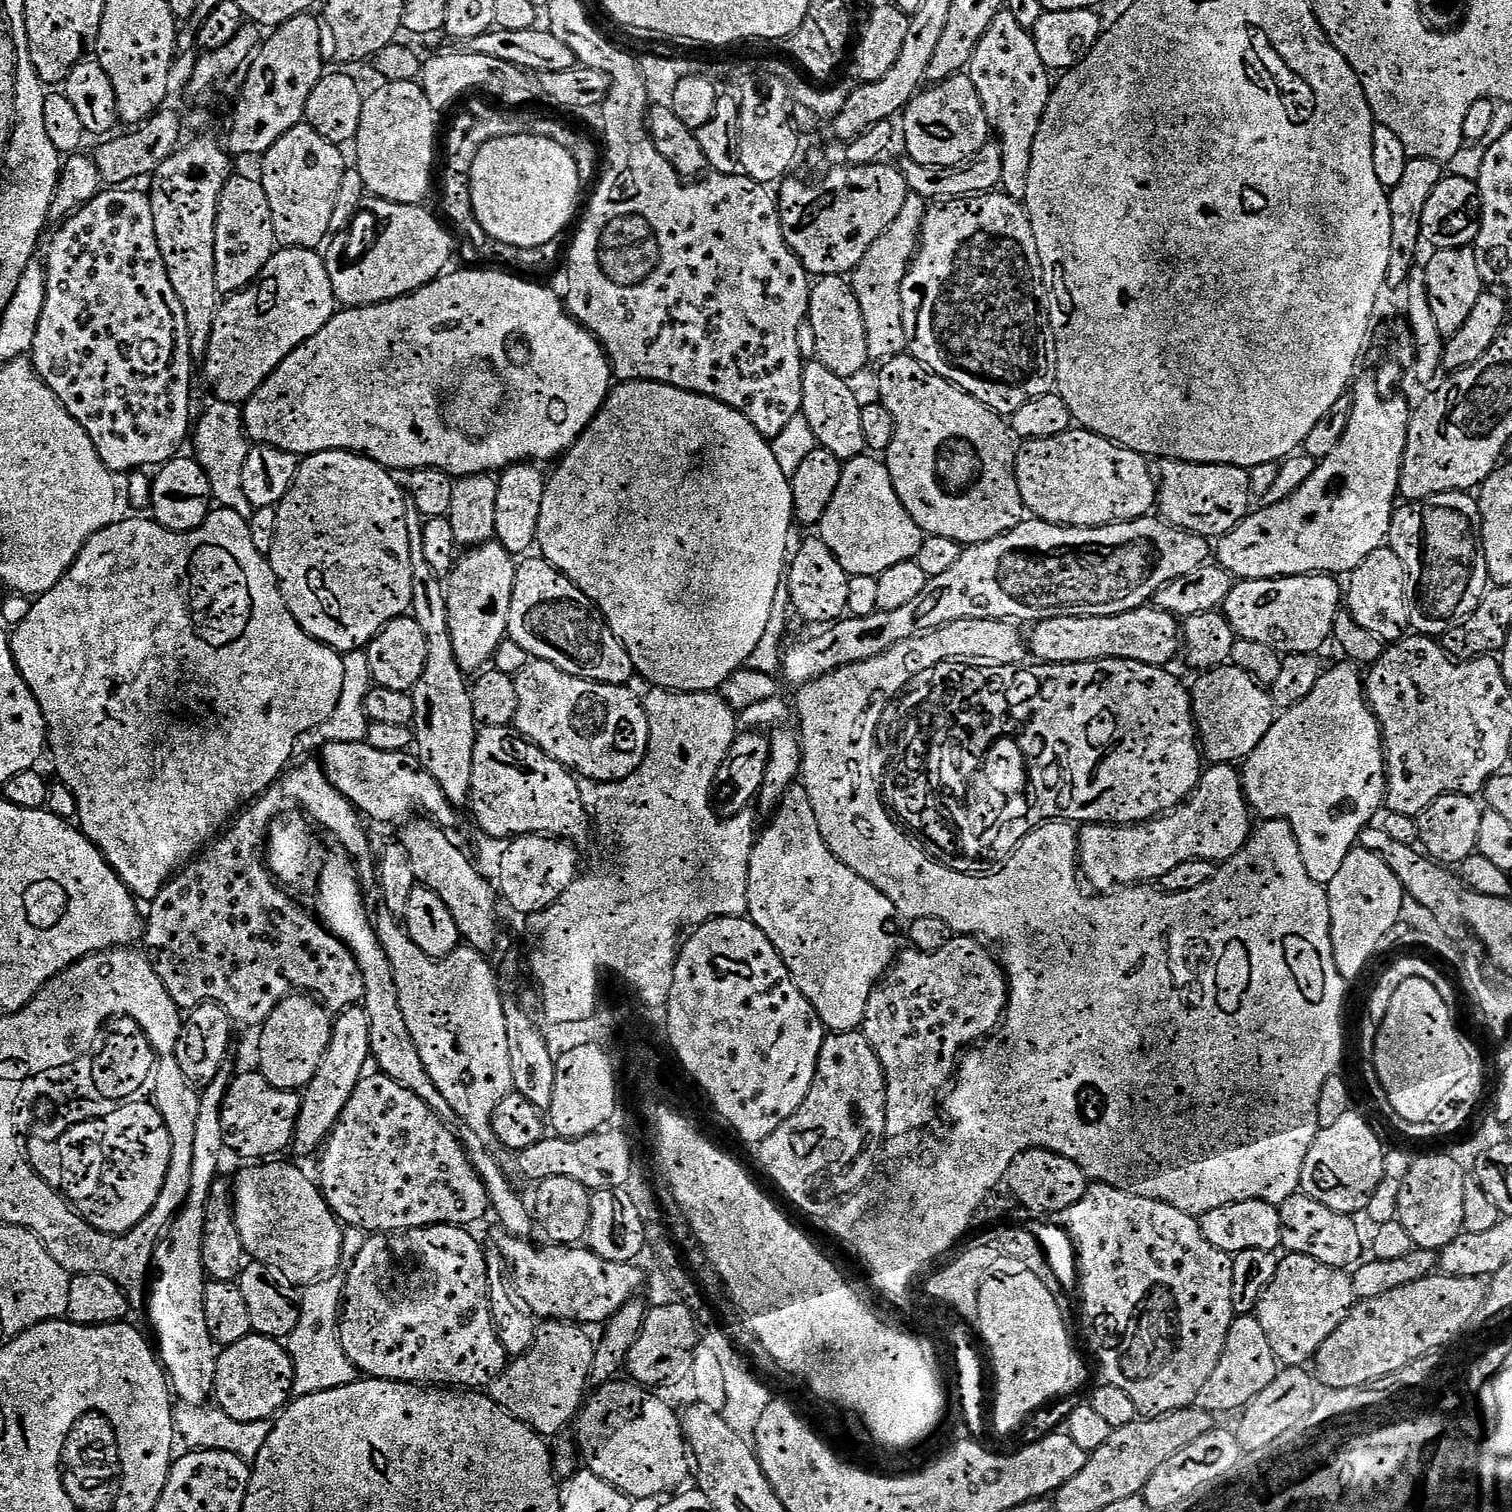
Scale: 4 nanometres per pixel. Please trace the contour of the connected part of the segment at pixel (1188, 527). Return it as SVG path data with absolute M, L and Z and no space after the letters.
M1176 462L1173 465L1160 484L1159 512L1173 528L1207 538L1227 537L1249 515L1249 469L1234 468L1231 464Z

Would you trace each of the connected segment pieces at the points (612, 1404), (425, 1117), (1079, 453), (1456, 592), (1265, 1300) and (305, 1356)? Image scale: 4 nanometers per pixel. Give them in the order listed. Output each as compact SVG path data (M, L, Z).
M612 1382L603 1390L593 1391L583 1401L575 1421L578 1452L586 1463L587 1471L598 1474L607 1484L613 1484L625 1496L633 1501L648 1500L651 1496L660 1496L675 1480L680 1480L690 1470L690 1451L685 1443L681 1428L681 1417L664 1400L655 1396L655 1391L635 1382L618 1384Z
M365 1075L358 1081L353 1096L346 1102L345 1109L337 1119L336 1124L329 1133L326 1143L323 1145L324 1157L320 1160L320 1180L318 1187L324 1193L324 1200L328 1203L332 1213L335 1214L341 1225L349 1229L361 1228L364 1234L403 1234L410 1228L429 1228L435 1224L458 1224L461 1226L472 1226L475 1220L483 1218L490 1212L490 1199L488 1187L484 1180L476 1173L473 1165L468 1161L465 1147L459 1139L451 1132L434 1113L428 1109L428 1104L416 1092L403 1088L396 1080L388 1076Z
M1069 430L1045 440L1027 441L1016 456L1016 484L1020 487L1025 506L1034 515L1040 516L1036 518L1043 518L1056 526L1103 527L1143 517L1148 512L1148 492L1116 465L1112 457L1116 451L1118 448L1113 441L1087 430Z
M1424 512L1424 528L1428 528L1428 552L1424 552L1428 568L1424 568L1424 592L1420 592L1424 616L1441 616L1444 620L1444 612L1448 612L1455 617L1472 580L1472 559L1476 552L1478 556L1473 525L1470 520L1460 520L1460 512L1456 516L1449 512Z
M1288 1254L1277 1263L1274 1278L1256 1303L1254 1315L1277 1361L1284 1366L1304 1366L1353 1307L1352 1278L1347 1271L1330 1268L1312 1257Z
M332 1274L307 1285L303 1289L304 1297L298 1300L298 1315L286 1339L288 1357L292 1360L293 1397L318 1394L322 1390L353 1384L358 1379L358 1371L348 1361L338 1335L338 1313L344 1295L344 1280L338 1277Z

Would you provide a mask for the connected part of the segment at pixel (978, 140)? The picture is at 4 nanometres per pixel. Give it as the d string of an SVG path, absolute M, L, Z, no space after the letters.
M959 72L949 76L945 80L933 83L930 88L933 92L944 92L944 88L948 88L948 92L956 92L956 104L940 104L940 100L924 104L924 97L917 93L900 116L904 146L909 159L927 168L936 166L940 168L938 170L946 170L961 165L961 160L969 154L971 148L985 149L991 129L981 100L967 73Z

